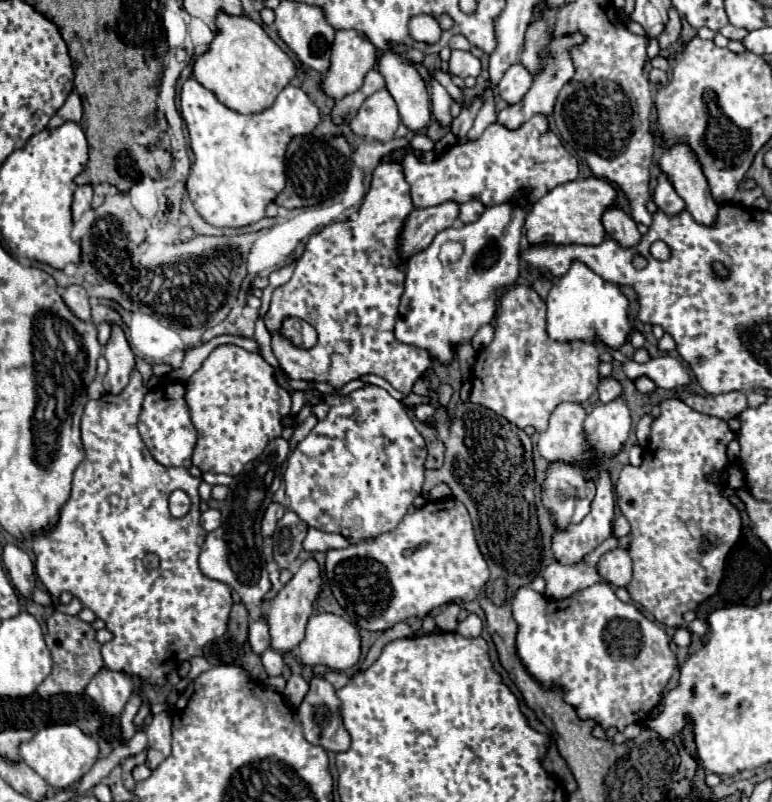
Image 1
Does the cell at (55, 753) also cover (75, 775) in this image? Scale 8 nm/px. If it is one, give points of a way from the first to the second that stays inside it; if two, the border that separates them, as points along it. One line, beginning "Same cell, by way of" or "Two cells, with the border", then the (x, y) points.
Same cell, by way of (60, 766)

